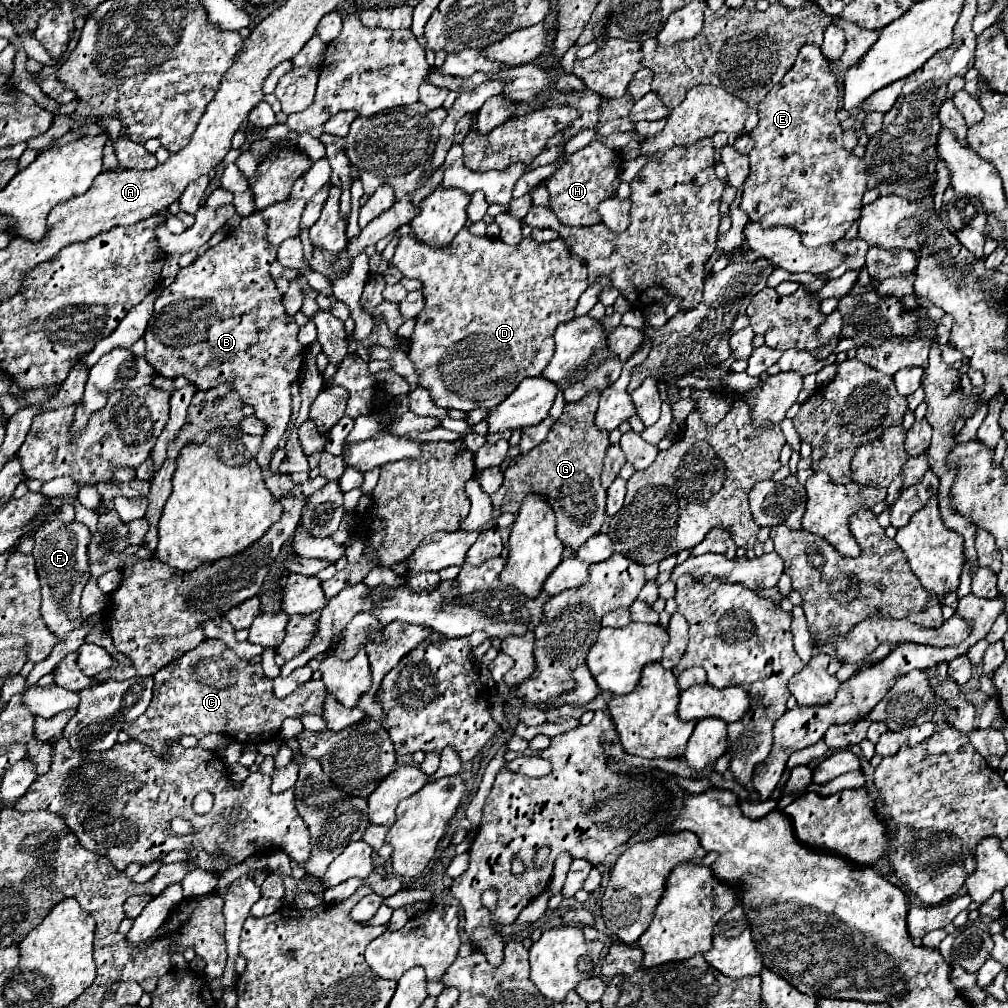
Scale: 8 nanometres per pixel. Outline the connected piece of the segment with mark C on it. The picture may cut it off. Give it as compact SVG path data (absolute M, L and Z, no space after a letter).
M206 639L198 649L184 653L180 659L162 667L154 675L152 701L148 709L136 721L124 723L122 729L130 735L130 739L146 743L158 755L164 753L166 741L178 741L182 735L194 735L200 739L208 733L222 733L222 735L230 735L234 741L244 745L262 745L276 737L286 717L300 717L304 713L320 715L324 693L326 687L322 681L308 681L306 685L294 689L294 693L290 693L288 697L276 699L272 693L272 679L264 677L262 665L250 665L246 659L240 659L220 639Z

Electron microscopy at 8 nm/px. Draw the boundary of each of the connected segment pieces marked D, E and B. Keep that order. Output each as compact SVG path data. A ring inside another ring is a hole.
M466 227L454 237L454 241L448 247L442 247L442 249L436 249L436 251L434 251L434 247L426 247L426 245L414 241L414 235L404 235L404 237L400 237L400 241L396 245L396 253L394 253L394 259L392 259L390 265L396 267L406 279L422 281L420 291L424 295L424 309L416 317L416 327L414 327L414 333L410 335L410 351L408 351L408 359L414 363L414 367L418 371L418 385L422 385L430 391L430 397L434 399L434 403L438 407L458 409L458 411L464 411L464 413L478 409L478 407L492 409L498 403L502 403L506 399L506 395L510 395L522 379L542 375L546 363L552 359L552 353L554 353L554 331L556 331L556 327L560 323L566 323L566 321L576 317L574 315L576 303L588 287L586 263L582 259L570 255L570 249L566 249L566 243L562 243L562 239L538 243L532 237L524 237L518 245L506 245L496 237L474 237L474 235L468 233Z
M804 45L796 57L794 67L788 71L786 79L766 93L760 103L760 123L750 133L754 141L750 157L750 175L744 181L740 209L744 209L750 221L762 227L792 227L796 229L804 245L826 245L836 243L846 235L852 223L860 217L862 195L868 189L868 175L864 159L856 157L842 145L844 129L836 119L838 111L838 85L828 69L828 59L822 55L820 47Z
M298 199L298 203L290 203L290 207L282 207L282 203L274 203L254 215L248 215L240 221L236 229L232 229L216 247L210 247L204 255L200 255L194 263L180 269L174 283L164 287L160 297L154 303L154 315L144 333L146 341L146 361L154 367L156 375L162 377L186 377L198 389L212 389L222 383L230 383L234 391L242 397L244 403L254 407L254 417L264 423L262 447L258 451L258 465L264 469L264 483L274 493L276 499L282 492L292 491L295 498L304 497L301 485L296 484L288 475L270 473L270 457L274 447L284 435L284 429L290 421L290 383L296 381L300 373L300 365L304 361L306 349L298 343L296 333L298 325L282 307L282 295L274 287L274 281L268 273L270 265L276 261L278 247L288 237L298 237L300 231L300 215L304 211L306 201Z

